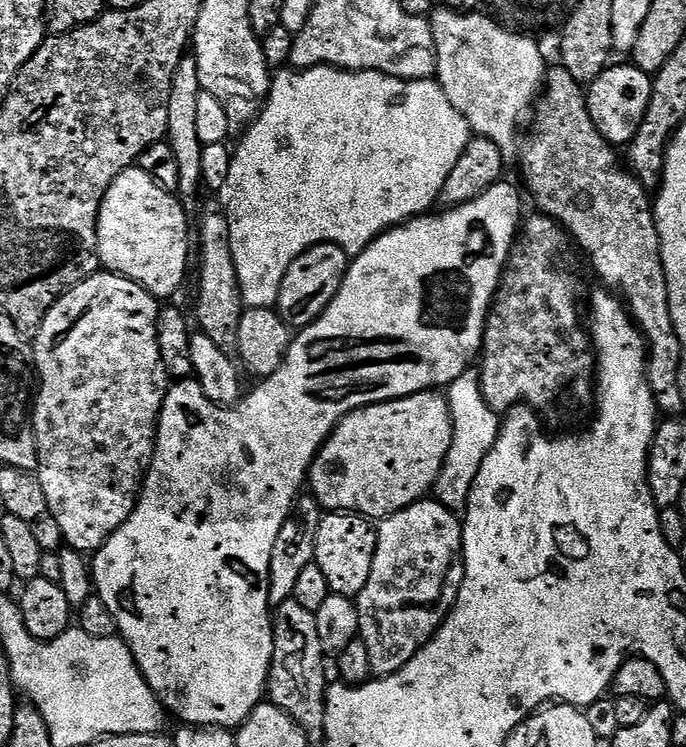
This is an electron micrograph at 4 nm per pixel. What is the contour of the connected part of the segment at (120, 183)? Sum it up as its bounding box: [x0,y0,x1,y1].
[98,166,188,297]

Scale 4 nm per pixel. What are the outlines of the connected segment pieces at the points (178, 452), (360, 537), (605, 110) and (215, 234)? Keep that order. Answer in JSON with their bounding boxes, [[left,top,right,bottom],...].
[[90,182,522,730],[316,512,376,598],[587,63,653,146],[196,210,246,354]]

